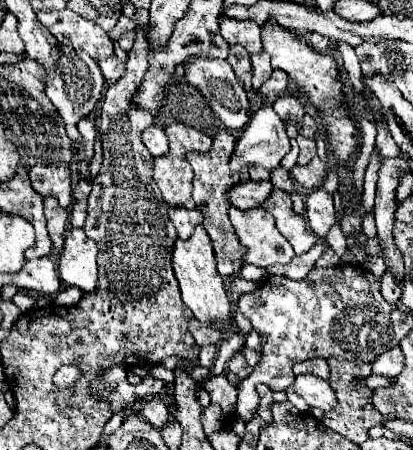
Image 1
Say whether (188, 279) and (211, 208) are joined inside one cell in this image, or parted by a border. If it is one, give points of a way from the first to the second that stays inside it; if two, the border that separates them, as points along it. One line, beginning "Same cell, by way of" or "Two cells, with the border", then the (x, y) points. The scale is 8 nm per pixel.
Two cells, with the border (202, 224), (213, 244), (215, 259), (217, 260), (217, 271), (226, 280)

